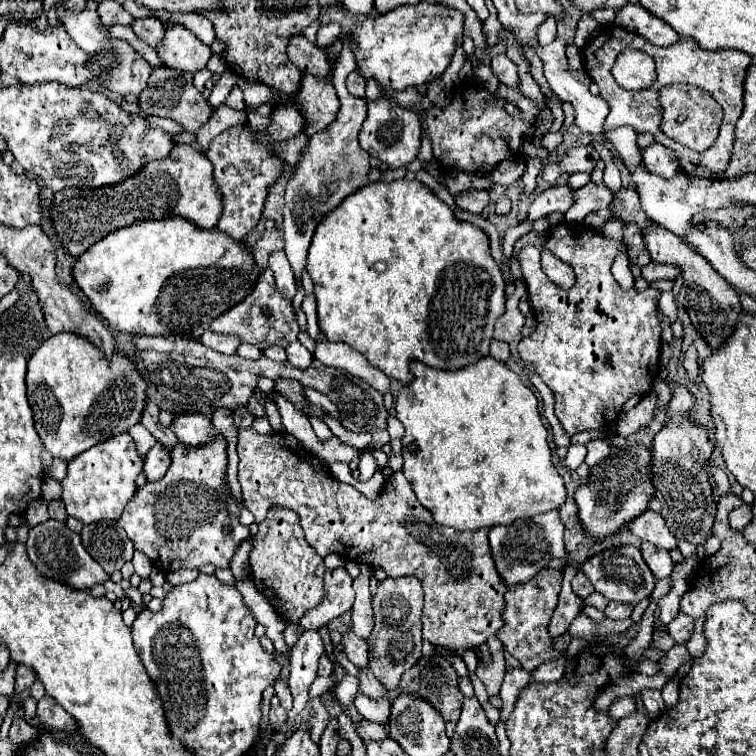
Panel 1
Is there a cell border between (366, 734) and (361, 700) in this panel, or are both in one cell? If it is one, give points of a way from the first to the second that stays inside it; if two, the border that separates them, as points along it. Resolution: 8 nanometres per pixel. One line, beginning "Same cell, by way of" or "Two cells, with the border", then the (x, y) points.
Two cells, with the border (362, 717), (367, 718), (367, 720), (372, 720), (373, 722), (385, 725), (387, 727)

